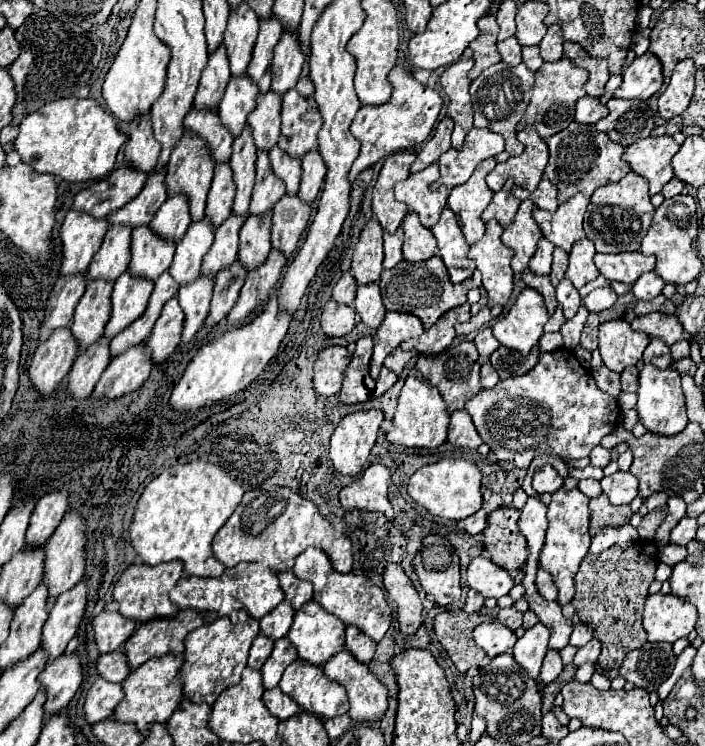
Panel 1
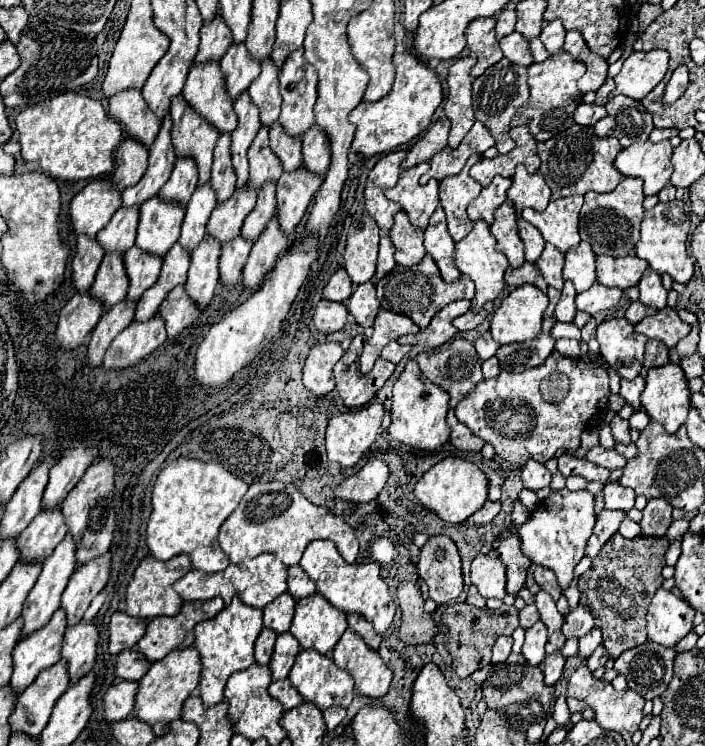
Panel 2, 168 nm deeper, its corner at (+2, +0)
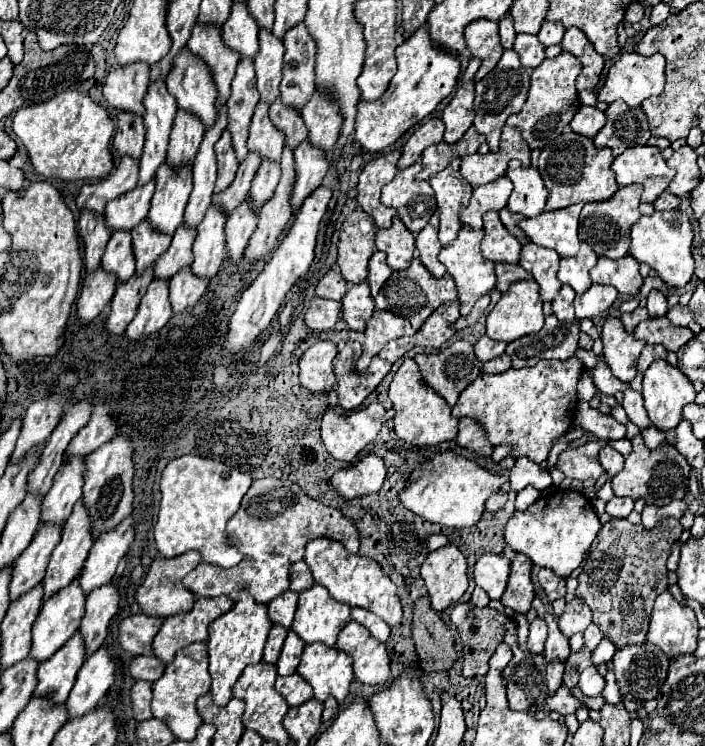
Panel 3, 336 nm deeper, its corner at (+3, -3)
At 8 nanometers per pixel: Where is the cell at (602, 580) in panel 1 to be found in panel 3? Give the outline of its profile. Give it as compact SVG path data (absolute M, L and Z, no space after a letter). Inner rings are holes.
M665 518L661 526L653 530L641 524L633 526L627 520L611 520L591 544L591 560L579 574L577 596L591 608L593 622L603 636L617 648L645 642L653 602L657 594L669 586L665 562L671 554L671 544L681 532L683 528L675 518Z

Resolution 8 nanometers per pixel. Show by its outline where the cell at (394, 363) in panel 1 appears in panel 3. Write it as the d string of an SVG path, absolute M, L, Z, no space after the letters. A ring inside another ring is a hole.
M389 342L389 344L387 344L387 346L385 346L381 352L379 352L379 356L381 356L383 360L391 362L391 364L393 364L393 362L397 362L397 360L399 360L403 354L405 354L405 352L403 352L403 350L397 346L397 342Z

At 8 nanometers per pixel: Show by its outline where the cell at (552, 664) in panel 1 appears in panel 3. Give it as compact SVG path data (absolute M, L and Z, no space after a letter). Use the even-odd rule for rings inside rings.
M555 660L555 662L549 662L549 664L547 664L547 674L545 674L545 680L547 680L549 694L555 694L555 690L561 686L563 672L565 672L565 664L563 664L561 660Z

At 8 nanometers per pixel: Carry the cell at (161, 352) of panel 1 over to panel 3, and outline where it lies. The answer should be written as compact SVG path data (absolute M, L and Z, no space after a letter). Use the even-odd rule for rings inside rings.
M189 268L181 270L169 280L169 302L173 308L173 314L181 314L183 310L193 310L203 298L207 288L207 280L195 276Z

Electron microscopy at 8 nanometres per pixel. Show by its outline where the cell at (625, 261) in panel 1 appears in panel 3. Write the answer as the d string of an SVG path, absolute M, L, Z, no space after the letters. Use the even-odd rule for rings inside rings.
M629 254L619 260L601 256L597 266L591 270L591 280L595 284L615 286L619 294L627 296L635 296L643 284L643 278L639 274L639 262Z

